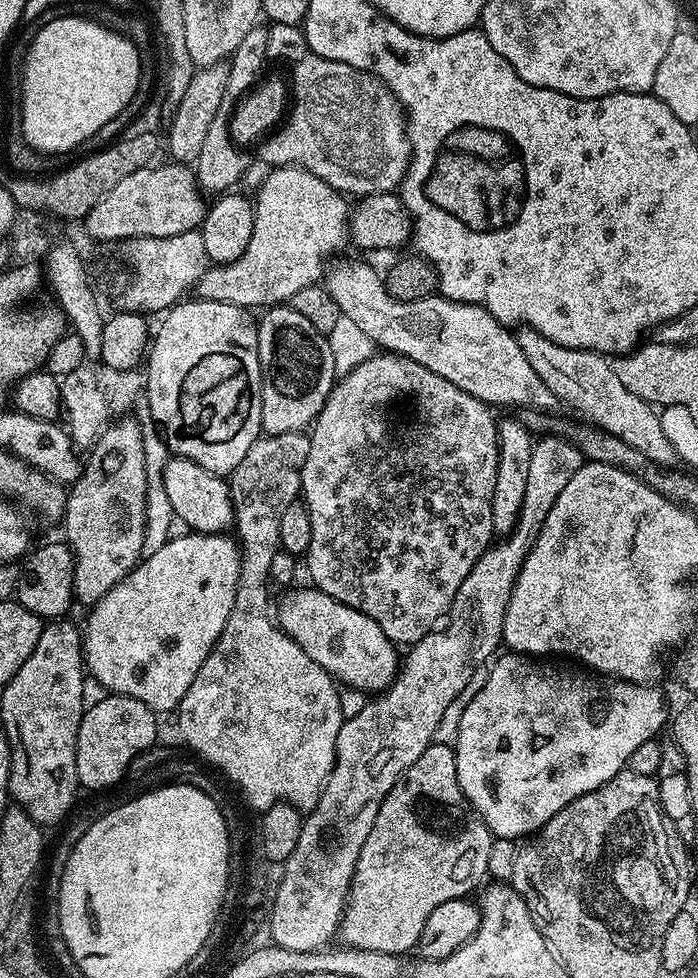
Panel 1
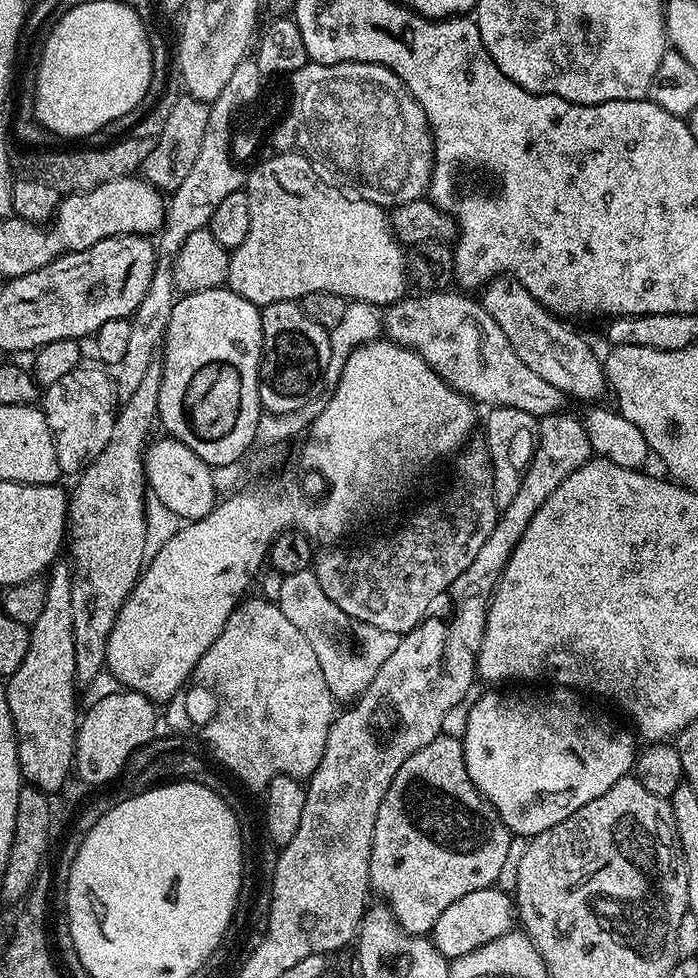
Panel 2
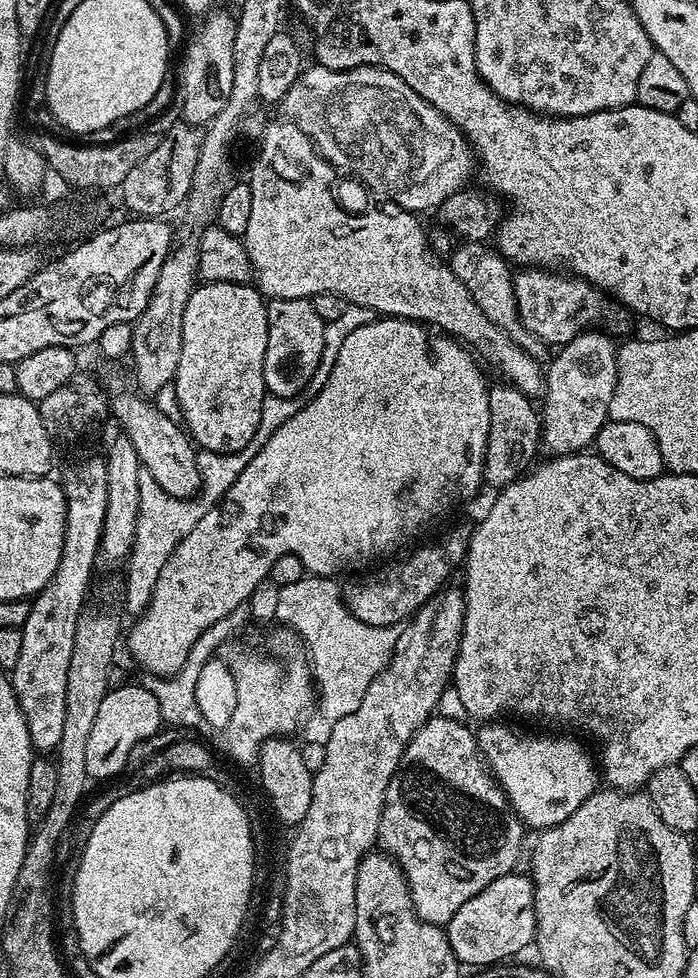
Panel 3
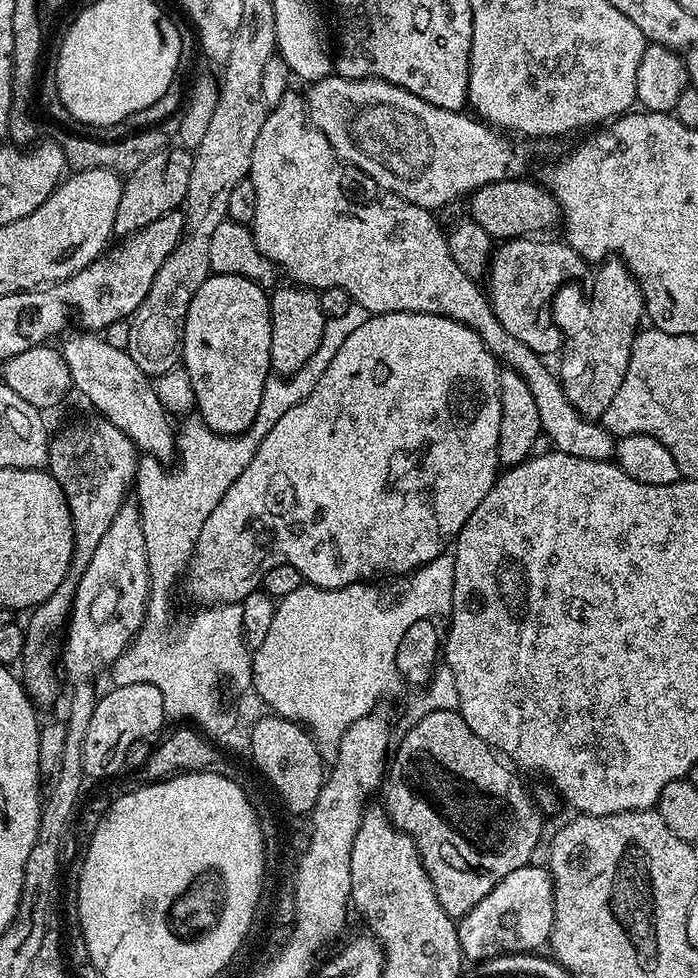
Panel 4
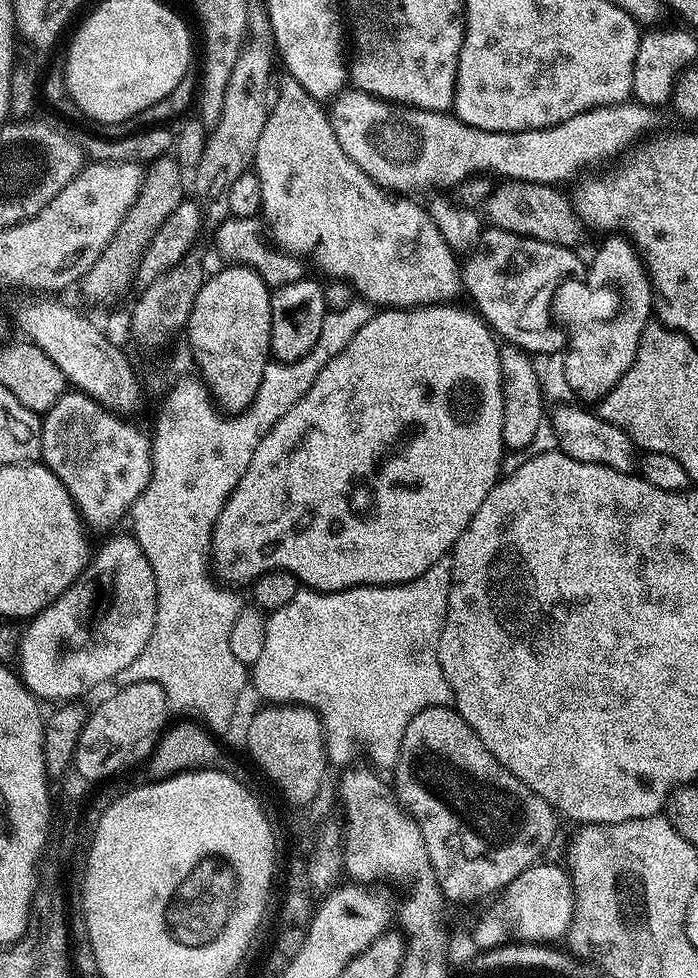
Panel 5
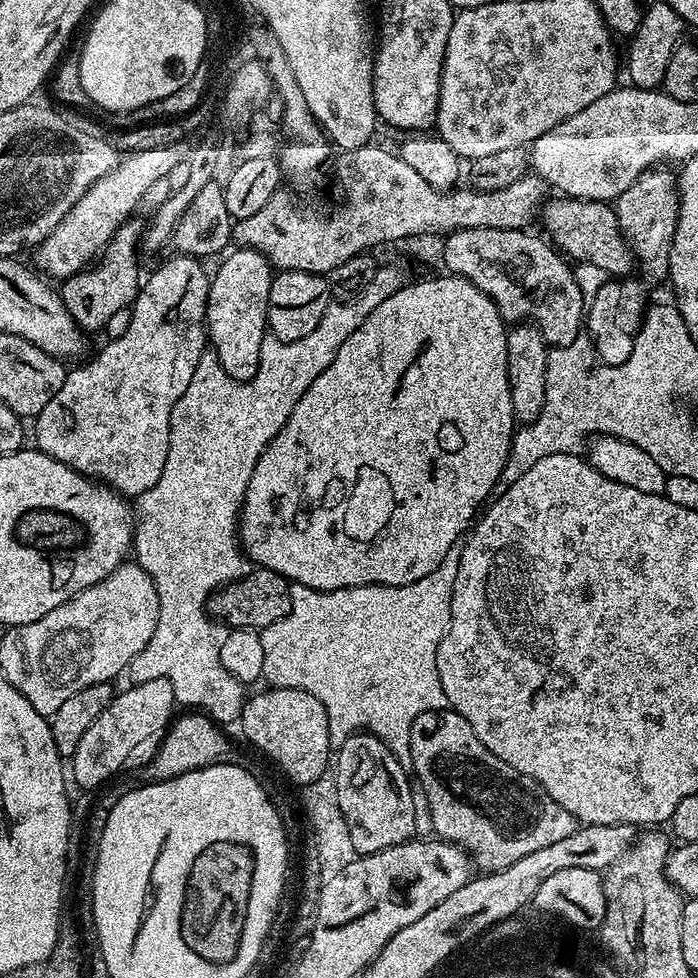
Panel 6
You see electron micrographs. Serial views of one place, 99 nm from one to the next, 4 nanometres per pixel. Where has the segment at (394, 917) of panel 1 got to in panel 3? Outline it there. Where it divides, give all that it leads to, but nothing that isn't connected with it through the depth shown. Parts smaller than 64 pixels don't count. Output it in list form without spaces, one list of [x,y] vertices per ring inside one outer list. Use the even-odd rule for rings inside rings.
[[[436,714],[416,731],[390,778],[378,826],[379,847],[404,872],[418,918],[441,926],[446,926],[474,894],[515,869],[512,867],[520,860],[526,833],[526,825],[508,805],[506,794],[480,753],[477,733],[466,725],[451,716]]]

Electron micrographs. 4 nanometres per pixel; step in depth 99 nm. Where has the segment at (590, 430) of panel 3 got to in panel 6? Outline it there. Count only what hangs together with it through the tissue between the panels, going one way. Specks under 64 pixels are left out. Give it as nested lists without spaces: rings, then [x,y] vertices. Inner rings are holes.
[[[657,166],[646,169],[643,174],[637,178],[627,188],[622,190],[622,194],[614,202],[618,226],[630,246],[632,255],[638,268],[644,271],[644,276],[648,280],[664,280],[668,275],[670,266],[670,250],[674,242],[676,227],[680,221],[680,193],[678,191],[678,176],[675,171],[671,172],[671,167]],[[633,278],[609,279],[590,298],[586,308],[586,332],[592,335],[592,344],[605,365],[621,364],[631,354],[637,334],[644,323],[649,307],[648,288]]]

